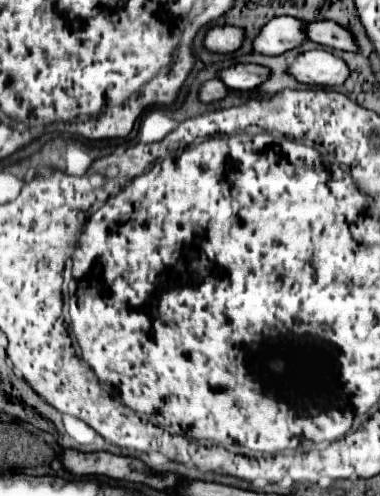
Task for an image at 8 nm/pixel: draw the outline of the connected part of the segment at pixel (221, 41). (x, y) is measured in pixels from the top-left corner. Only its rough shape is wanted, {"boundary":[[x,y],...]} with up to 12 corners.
{"boundary":[[235,26],[207,30],[203,46],[219,54],[235,52],[243,30]]}

